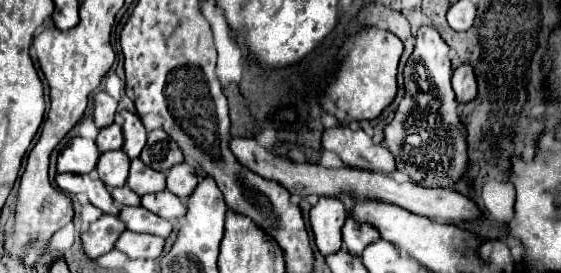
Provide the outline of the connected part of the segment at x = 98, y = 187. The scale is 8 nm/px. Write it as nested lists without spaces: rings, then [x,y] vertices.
[[[56,174],[56,184],[66,194],[86,194],[88,200],[104,214],[118,214],[114,200],[102,180],[92,174]]]

